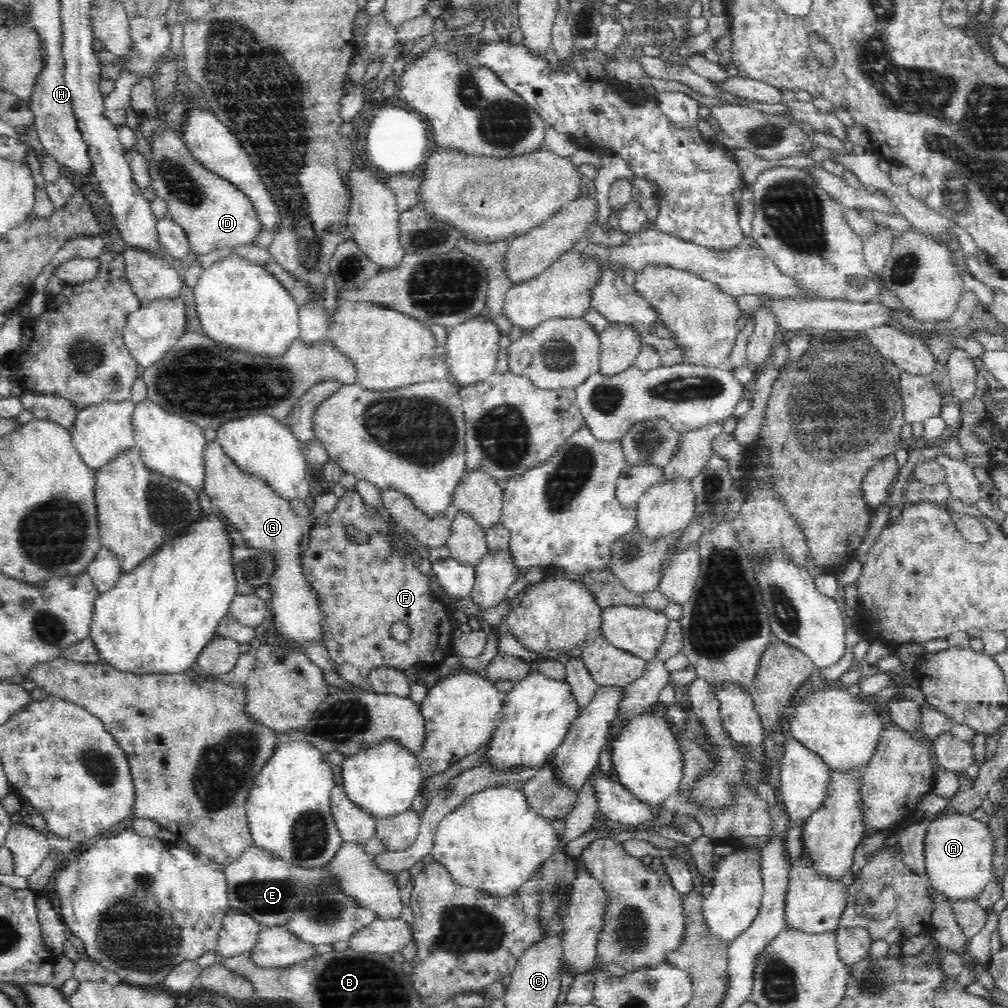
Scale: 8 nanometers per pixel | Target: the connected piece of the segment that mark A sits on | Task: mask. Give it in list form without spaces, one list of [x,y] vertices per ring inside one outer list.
[[[951,805],[942,809],[930,823],[925,836],[925,867],[931,884],[939,893],[954,899],[974,899],[993,877],[993,840],[988,825],[968,814],[960,814]]]

